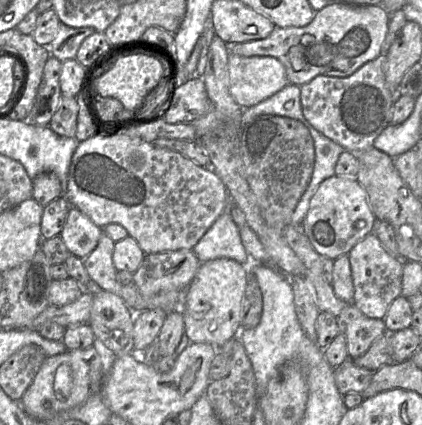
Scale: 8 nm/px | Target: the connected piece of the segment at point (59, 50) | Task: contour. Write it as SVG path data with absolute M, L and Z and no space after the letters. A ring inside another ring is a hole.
M61 23L52 42L47 46L51 56L61 62L74 59L81 43L96 32L93 28L73 28Z

